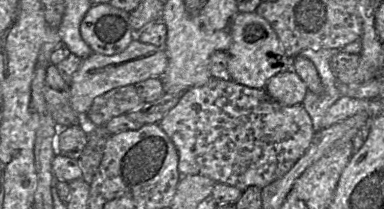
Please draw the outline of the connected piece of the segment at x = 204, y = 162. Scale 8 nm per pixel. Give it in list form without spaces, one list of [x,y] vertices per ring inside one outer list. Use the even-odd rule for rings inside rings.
[[[217,78],[185,91],[177,105],[159,122],[159,126],[178,151],[181,176],[205,176],[215,183],[234,186],[241,191],[251,186],[262,189],[283,177],[305,154],[316,133],[309,114],[301,104],[285,106],[273,100],[264,89]]]

